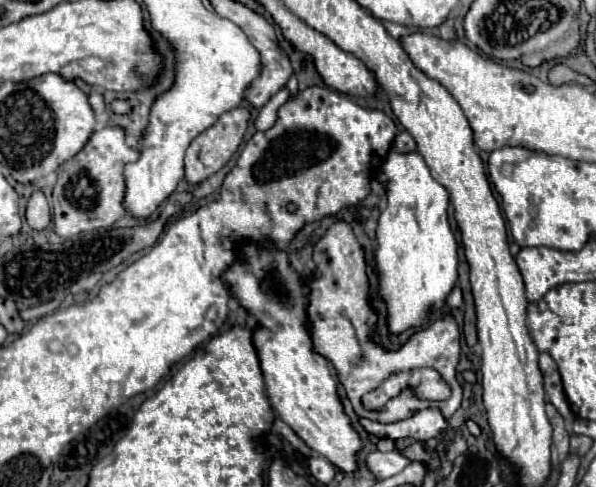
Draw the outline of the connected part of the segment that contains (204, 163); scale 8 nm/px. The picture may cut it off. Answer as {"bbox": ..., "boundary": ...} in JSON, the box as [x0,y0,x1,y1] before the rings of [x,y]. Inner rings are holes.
{"bbox":[186,108,250,184],"boundary":[[[236,108],[236,110],[230,110],[228,114],[222,114],[218,118],[218,122],[214,126],[210,126],[210,130],[198,134],[186,150],[186,180],[190,184],[200,184],[206,178],[210,178],[212,174],[216,174],[242,144],[248,122],[250,122],[248,108]]]}

